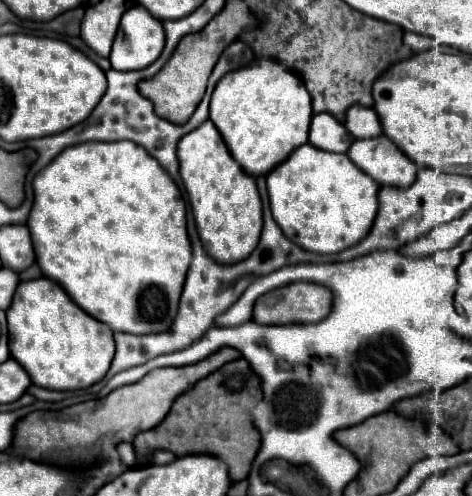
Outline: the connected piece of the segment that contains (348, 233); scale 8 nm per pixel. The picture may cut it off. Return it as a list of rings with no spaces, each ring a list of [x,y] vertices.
[[[310,144],[298,146],[282,166],[276,166],[266,184],[274,220],[294,244],[310,252],[334,254],[358,244],[378,212],[378,182],[362,174],[348,154],[330,154]]]

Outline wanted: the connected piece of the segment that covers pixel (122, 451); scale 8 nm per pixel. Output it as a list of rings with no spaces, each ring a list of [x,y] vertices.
[[[122,442],[116,446],[116,452],[120,458],[126,458],[128,462],[128,468],[136,468],[138,466],[138,456],[136,456],[136,450],[134,450],[134,444],[132,442]]]

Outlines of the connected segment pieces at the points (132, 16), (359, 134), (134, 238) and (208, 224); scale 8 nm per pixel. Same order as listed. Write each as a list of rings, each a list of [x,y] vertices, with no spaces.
[[[144,6],[130,8],[120,22],[110,62],[114,70],[142,70],[164,48],[164,28]]]
[[[354,104],[346,112],[346,128],[358,140],[374,138],[374,136],[382,134],[382,124],[380,124],[380,118],[378,118],[376,110],[360,106],[360,104]]]
[[[120,140],[120,142],[84,142],[62,150],[62,154],[58,154],[50,162],[50,166],[40,170],[34,178],[34,206],[28,218],[28,228],[32,234],[36,260],[42,268],[42,274],[50,280],[56,280],[68,292],[68,296],[90,316],[108,324],[114,332],[128,332],[128,334],[156,334],[166,332],[172,326],[178,314],[182,286],[192,260],[192,244],[186,230],[186,204],[174,180],[166,174],[166,170],[162,170],[162,166],[158,166],[156,158],[150,158],[150,154],[142,150],[142,146],[130,140]]]
[[[206,120],[178,142],[178,160],[204,250],[220,264],[236,264],[248,258],[264,224],[256,178],[238,166],[212,120]]]

